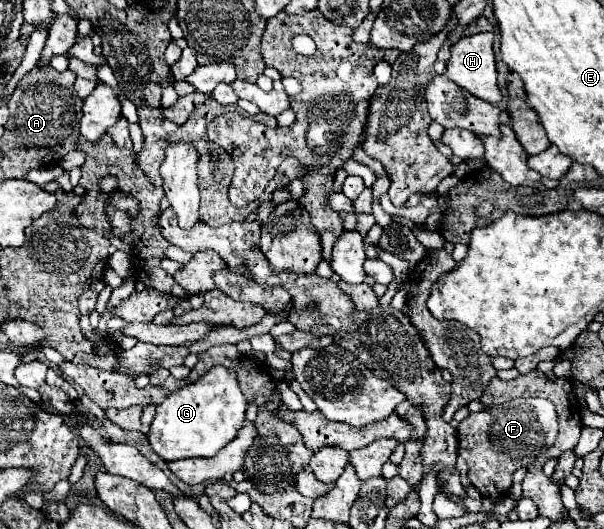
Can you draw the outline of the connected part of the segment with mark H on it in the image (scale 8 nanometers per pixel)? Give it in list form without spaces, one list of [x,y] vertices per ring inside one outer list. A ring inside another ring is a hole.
[[[481,32],[481,34],[473,34],[473,36],[457,40],[451,46],[451,58],[447,62],[447,76],[457,86],[467,90],[469,94],[485,102],[499,104],[503,100],[503,94],[501,94],[501,88],[497,86],[497,64],[495,64],[495,52],[493,52],[493,38],[495,38],[493,32]]]

